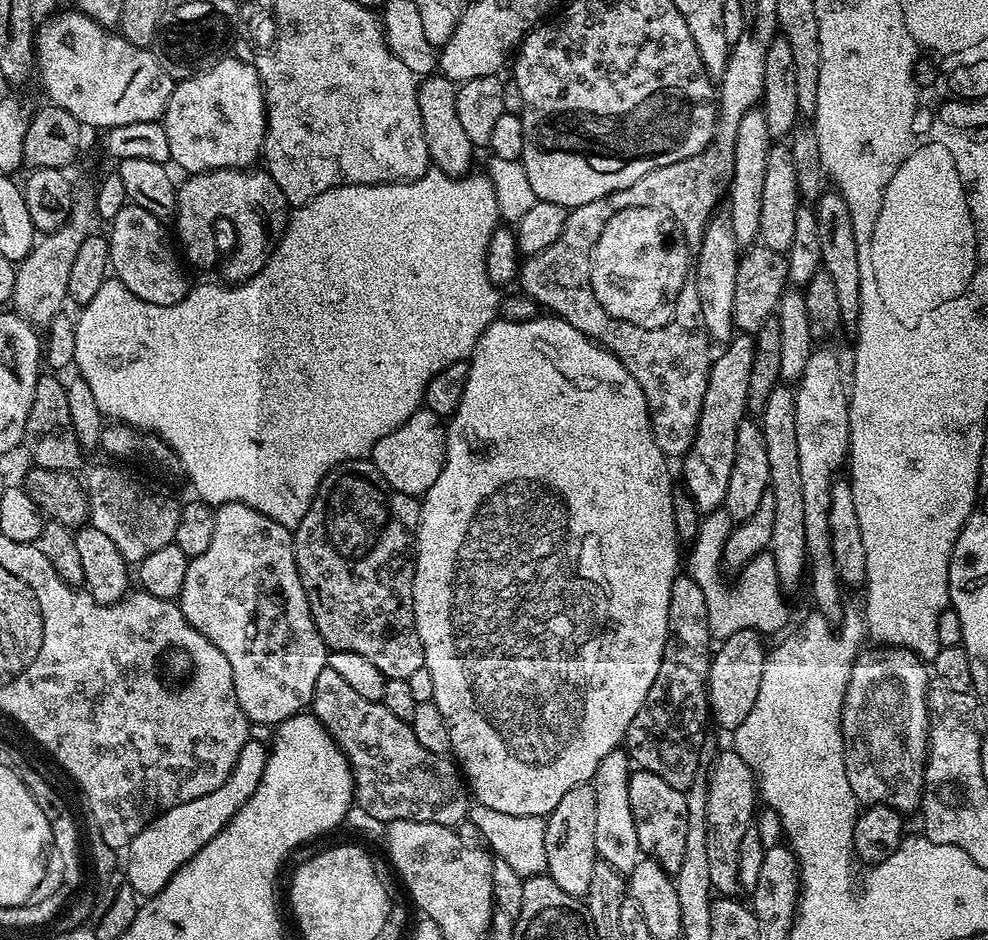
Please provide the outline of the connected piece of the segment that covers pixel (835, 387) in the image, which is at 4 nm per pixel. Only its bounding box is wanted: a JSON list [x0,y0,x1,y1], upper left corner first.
[794,346,850,622]

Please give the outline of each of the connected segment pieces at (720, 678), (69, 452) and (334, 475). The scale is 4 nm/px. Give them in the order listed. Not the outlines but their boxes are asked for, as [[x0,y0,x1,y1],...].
[[708,628,766,734],[22,374,86,472],[292,459,424,680]]

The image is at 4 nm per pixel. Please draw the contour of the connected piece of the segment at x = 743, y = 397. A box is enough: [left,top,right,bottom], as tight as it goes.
[682,334,756,514]

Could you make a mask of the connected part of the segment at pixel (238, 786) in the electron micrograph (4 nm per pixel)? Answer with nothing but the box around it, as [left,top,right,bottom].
[126,739,269,898]

